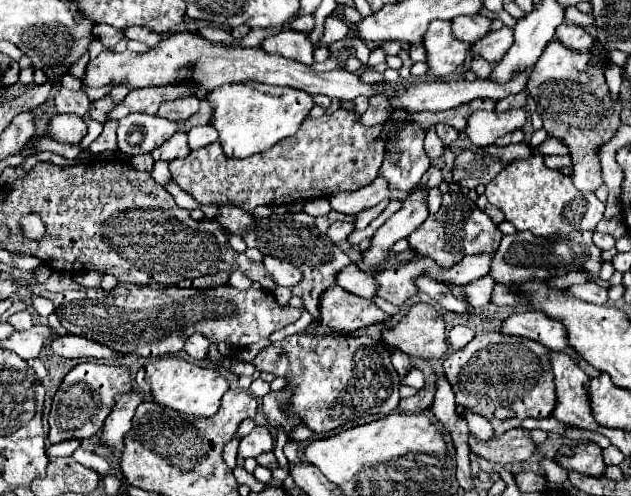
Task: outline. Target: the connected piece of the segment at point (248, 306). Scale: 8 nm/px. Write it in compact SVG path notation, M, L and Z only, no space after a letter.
M52 272L44 284L34 284L30 290L54 302L54 312L68 334L96 340L114 352L134 352L146 358L180 352L186 338L196 332L214 344L226 342L234 350L242 350L260 338L268 338L274 330L284 328L302 314L302 310L292 306L280 308L268 290L238 290L228 284L212 290L192 290L160 284L128 286L120 282L110 292L102 288L70 290L70 276L66 272Z

